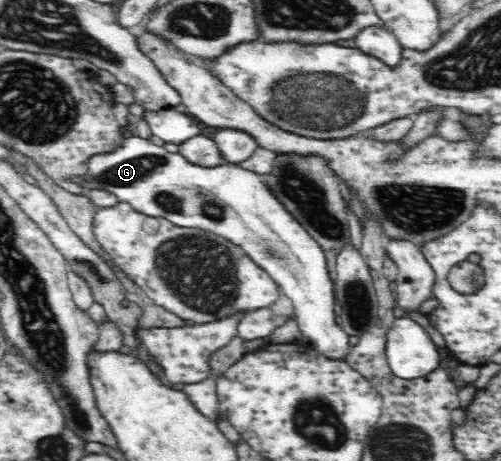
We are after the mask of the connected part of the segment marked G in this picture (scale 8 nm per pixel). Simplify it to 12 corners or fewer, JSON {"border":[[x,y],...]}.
{"border":[[134,134],[77,178],[137,212],[243,246],[343,359],[318,242],[235,163],[204,167]]}

